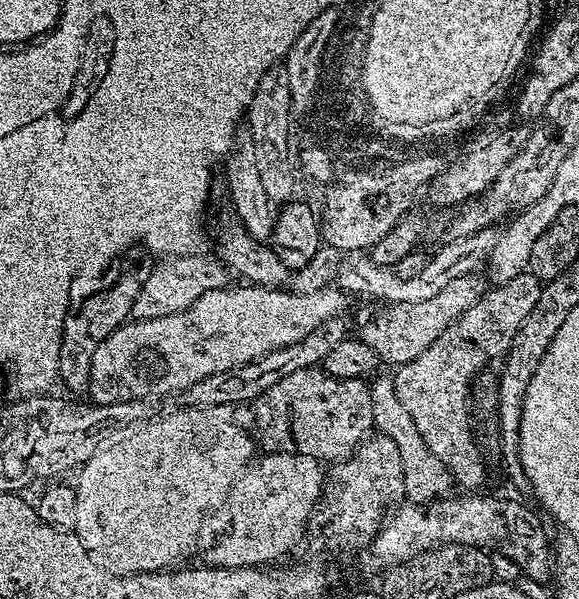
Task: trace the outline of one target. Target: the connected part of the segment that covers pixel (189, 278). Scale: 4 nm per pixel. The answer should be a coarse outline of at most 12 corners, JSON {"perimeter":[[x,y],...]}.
{"perimeter":[[199,254],[148,271],[131,315],[156,319],[222,290],[230,269]]}

